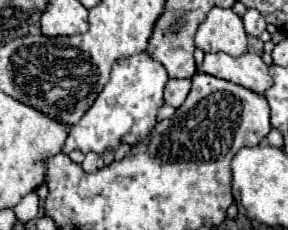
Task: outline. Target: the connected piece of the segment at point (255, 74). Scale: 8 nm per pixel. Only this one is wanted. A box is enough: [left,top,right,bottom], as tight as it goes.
[199,53,271,95]

